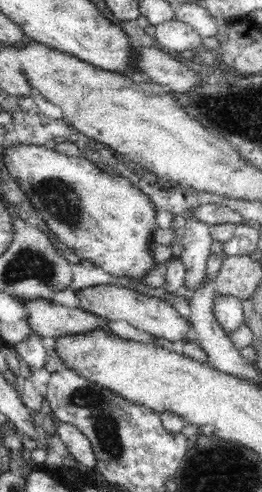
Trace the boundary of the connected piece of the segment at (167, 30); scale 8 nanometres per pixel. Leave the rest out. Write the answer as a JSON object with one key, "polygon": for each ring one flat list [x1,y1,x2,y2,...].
{"polygon":[[176,19,156,26,156,42,172,52,197,49,201,45,201,39,192,26]]}

